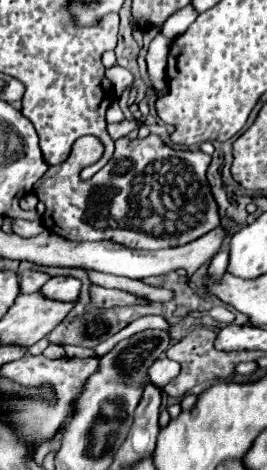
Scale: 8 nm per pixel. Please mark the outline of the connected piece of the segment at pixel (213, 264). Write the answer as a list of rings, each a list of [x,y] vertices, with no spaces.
[[[222,249],[222,251],[210,261],[210,265],[208,265],[208,275],[215,281],[220,280],[226,271],[228,260],[228,249]]]

